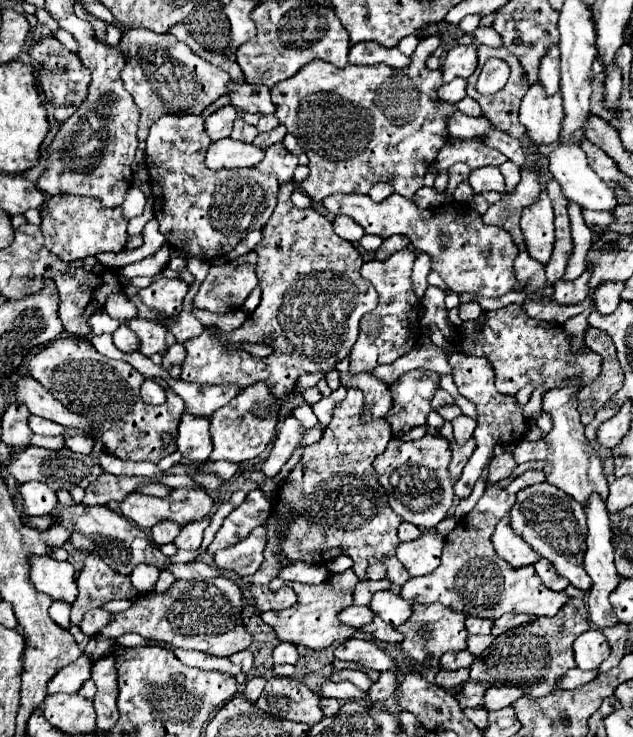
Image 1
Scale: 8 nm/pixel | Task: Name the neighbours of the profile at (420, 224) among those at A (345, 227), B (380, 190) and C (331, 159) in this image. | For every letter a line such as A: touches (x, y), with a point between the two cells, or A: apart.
A: touches (352, 219)
B: touches (379, 201)
C: touches (343, 194)

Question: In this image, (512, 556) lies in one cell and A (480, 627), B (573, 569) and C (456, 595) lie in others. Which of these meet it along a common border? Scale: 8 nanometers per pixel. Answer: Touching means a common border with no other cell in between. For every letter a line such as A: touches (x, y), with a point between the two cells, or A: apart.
A: apart
B: touches (521, 537)
C: touches (495, 551)

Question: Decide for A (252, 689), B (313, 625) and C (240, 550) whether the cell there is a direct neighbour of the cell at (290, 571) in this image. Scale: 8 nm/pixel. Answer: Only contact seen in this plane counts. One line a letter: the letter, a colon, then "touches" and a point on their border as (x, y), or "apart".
A: apart
B: touches (302, 583)
C: apart

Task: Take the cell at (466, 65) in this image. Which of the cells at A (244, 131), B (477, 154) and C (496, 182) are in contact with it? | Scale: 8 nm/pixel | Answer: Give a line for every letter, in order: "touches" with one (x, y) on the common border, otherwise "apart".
A: apart
B: apart
C: apart

